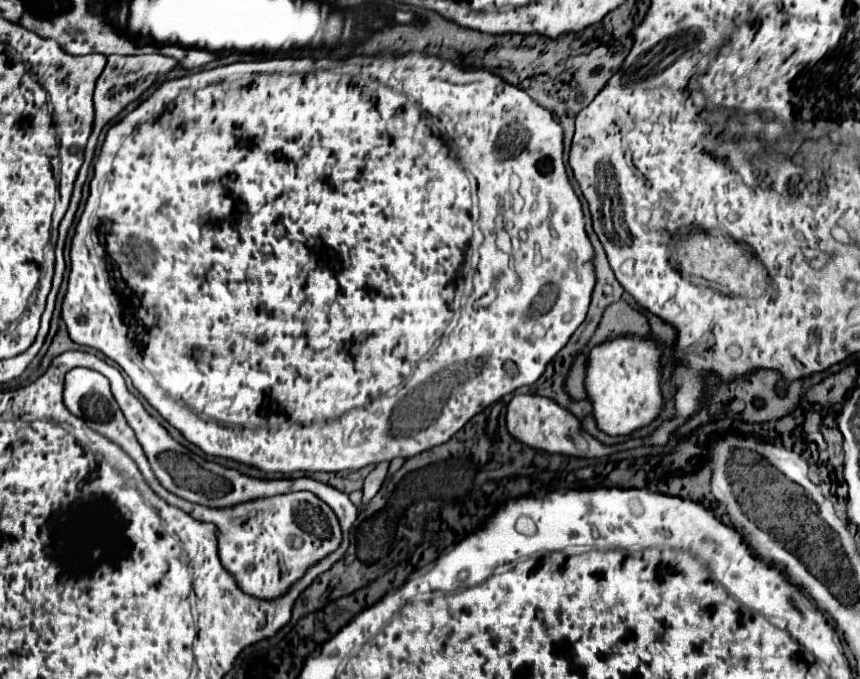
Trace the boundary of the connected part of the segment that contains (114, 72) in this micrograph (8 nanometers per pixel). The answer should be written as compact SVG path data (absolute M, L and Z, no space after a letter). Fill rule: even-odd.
M112 54L112 56L108 56L108 64L106 64L104 72L100 74L100 78L96 82L93 95L94 110L96 110L94 132L92 132L92 136L88 140L86 160L84 160L80 168L74 184L74 190L80 188L80 200L82 197L82 187L87 179L88 168L92 166L95 158L96 144L98 144L100 132L103 131L104 127L114 116L118 116L131 102L138 100L140 94L144 94L154 84L154 80L160 74L166 74L176 64L178 62L174 58L168 58L168 56L162 56L162 54L142 54L142 56L118 56L118 54Z

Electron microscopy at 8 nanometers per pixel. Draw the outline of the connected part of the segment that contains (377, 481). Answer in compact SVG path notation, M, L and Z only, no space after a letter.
M388 462L377 464L374 470L367 476L363 485L363 497L358 507L359 511L367 510L370 501L378 493L389 468Z

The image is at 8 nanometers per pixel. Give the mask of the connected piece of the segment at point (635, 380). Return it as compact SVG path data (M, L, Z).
M622 336L616 340L604 342L590 352L586 390L594 404L594 418L602 432L610 436L624 436L650 424L658 416L662 406L662 396L658 386L658 368L660 368L660 350L658 350L658 342L652 336L648 338Z

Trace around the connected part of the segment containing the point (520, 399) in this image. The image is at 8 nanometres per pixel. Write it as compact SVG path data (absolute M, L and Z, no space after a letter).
M516 394L510 404L508 404L508 414L506 414L506 424L508 424L508 432L532 446L532 448L540 448L546 450L550 454L566 454L566 456L582 456L582 458L600 458L606 454L616 452L616 446L608 446L602 444L600 440L596 440L594 436L590 436L588 432L580 430L582 424L580 420L566 408L562 408L556 400L548 398L548 396L538 396L538 394Z

